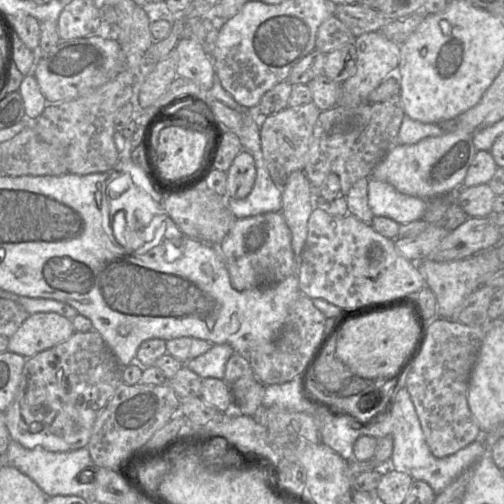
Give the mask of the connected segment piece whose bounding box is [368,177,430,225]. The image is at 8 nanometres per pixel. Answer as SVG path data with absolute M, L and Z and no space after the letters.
M368 179L368 204L374 216L390 218L400 225L423 219L430 200L400 193L389 183Z

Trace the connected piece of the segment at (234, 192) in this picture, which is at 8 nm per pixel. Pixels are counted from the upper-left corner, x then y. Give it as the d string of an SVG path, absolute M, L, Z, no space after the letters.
M246 150L239 152L226 175L226 195L234 199L245 198L251 192L256 178L255 161L251 153Z

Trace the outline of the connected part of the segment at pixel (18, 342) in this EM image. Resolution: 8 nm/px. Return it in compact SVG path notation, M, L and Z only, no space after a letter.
M37 312L9 337L8 350L28 359L68 340L74 332L70 319L55 312Z

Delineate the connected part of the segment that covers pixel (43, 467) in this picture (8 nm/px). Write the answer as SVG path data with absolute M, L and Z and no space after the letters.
M10 440L6 450L7 462L20 472L30 477L46 496L80 496L91 502L94 492L94 473L89 469L94 466L88 447L67 452L51 452L41 446L29 449Z

